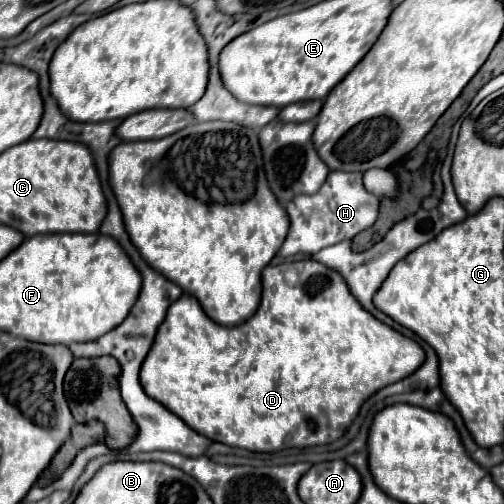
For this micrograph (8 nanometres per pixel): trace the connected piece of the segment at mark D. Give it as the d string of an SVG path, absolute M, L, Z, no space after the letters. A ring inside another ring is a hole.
M306 259L306 261L296 261L296 263L280 263L280 265L268 265L262 271L262 283L264 283L264 291L262 291L262 303L258 307L258 311L244 323L236 325L236 327L222 327L218 323L214 323L212 319L208 319L200 307L200 303L196 301L196 297L192 295L182 295L178 301L172 303L172 307L166 313L164 323L158 327L156 339L142 363L140 369L140 383L144 387L144 393L150 395L152 399L160 401L170 413L174 413L176 417L180 417L188 427L192 427L194 431L206 435L208 439L216 441L216 443L224 443L230 447L242 447L248 451L280 451L280 449L288 449L288 447L312 447L312 445L326 445L336 441L338 437L344 435L346 427L350 425L350 421L356 417L360 405L378 389L396 383L404 377L408 377L416 367L420 367L420 363L424 361L424 351L418 343L414 343L412 339L404 337L402 333L394 331L392 327L380 323L376 317L372 317L348 291L344 279L328 269L326 265Z

